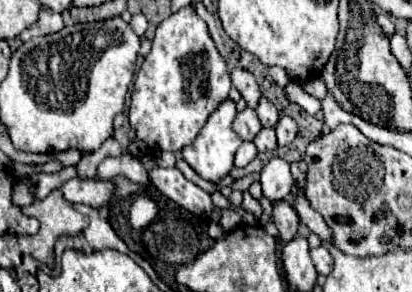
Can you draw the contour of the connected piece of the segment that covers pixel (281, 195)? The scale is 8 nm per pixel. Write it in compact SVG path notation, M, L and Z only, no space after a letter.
M272 158L260 172L260 184L264 190L264 196L274 204L280 200L286 200L292 190L292 174L290 164L280 158Z

